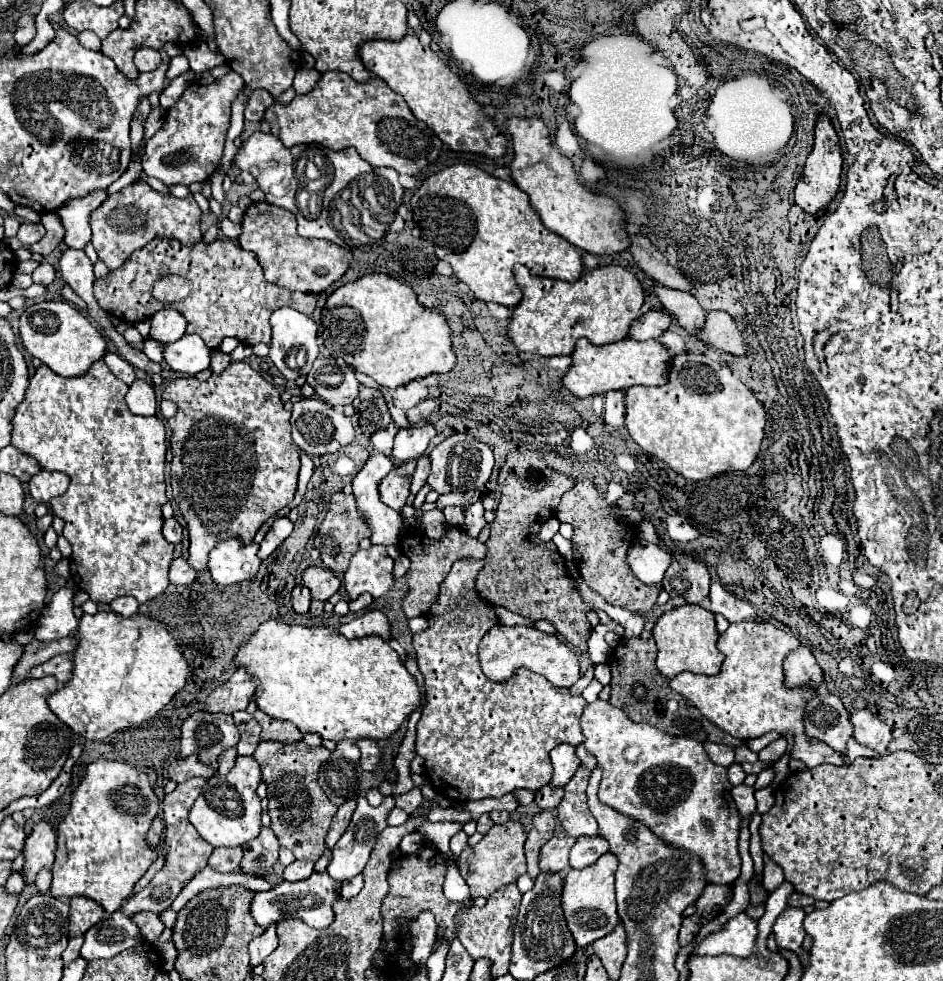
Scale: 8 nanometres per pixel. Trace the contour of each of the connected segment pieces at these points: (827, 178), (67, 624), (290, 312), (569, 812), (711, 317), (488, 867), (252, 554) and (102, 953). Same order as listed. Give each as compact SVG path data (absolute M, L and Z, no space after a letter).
M819 114L817 116L817 124L815 124L815 142L813 142L813 150L805 162L803 174L795 186L795 202L797 206L801 206L807 214L815 214L817 210L825 208L837 194L839 184L841 184L841 146L839 146L839 136L833 130L831 118L827 114Z
M65 584L59 592L53 594L51 602L42 610L41 617L37 621L34 638L38 641L52 641L61 636L69 636L77 630L79 620L73 614L73 596L75 588L71 584Z
M279 308L271 314L271 326L273 326L273 338L269 344L269 358L273 360L273 364L279 368L279 372L287 378L287 380L297 380L299 376L307 374L311 370L311 364L315 362L317 354L319 354L319 346L317 346L317 324L311 316L295 310L295 308Z
M579 766L575 776L571 778L571 782L565 786L565 798L557 808L559 820L565 828L565 832L575 838L599 834L599 826L597 826L593 814L589 812L587 796L585 796L589 776L591 776L591 770L587 770L587 766Z
M707 312L707 322L705 328L701 330L699 338L705 344L711 344L727 354L733 356L745 356L747 354L747 344L737 328L735 320L727 312Z
M509 820L505 824L495 824L479 844L475 846L465 846L463 852L459 854L459 872L465 878L469 890L471 890L471 898L479 898L485 896L489 898L499 886L509 884L509 882L517 882L517 878L521 874L527 872L525 868L525 828L521 822L517 820Z
M227 538L219 542L209 554L209 574L213 582L221 586L237 584L249 580L257 574L261 558L257 556L259 544L239 542L237 538Z
M117 910L99 924L95 924L91 930L87 930L81 958L85 958L87 962L113 958L121 950L127 950L129 946L137 946L141 942L143 938L139 934L139 928L125 914L121 914L121 910Z

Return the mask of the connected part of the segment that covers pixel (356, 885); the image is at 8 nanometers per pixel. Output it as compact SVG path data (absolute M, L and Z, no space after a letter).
M357 874L355 878L341 882L340 896L341 898L353 898L361 892L361 888L363 888L363 874Z

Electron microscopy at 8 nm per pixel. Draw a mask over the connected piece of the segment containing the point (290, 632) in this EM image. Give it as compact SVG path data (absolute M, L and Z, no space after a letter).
M267 620L249 638L249 642L239 648L235 662L239 668L245 668L253 678L261 682L255 694L259 710L267 712L273 718L293 722L303 734L315 732L323 740L341 742L359 738L391 738L407 720L407 716L423 706L423 694L417 686L417 680L407 672L399 654L375 634L367 638L347 640L339 634L331 634L329 628L323 626L307 628L289 626L279 620Z

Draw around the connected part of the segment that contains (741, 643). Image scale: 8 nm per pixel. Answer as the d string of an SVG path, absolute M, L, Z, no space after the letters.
M739 622L739 624L731 624L727 628L725 634L719 636L719 650L725 654L725 662L721 666L721 672L717 676L701 676L701 674L691 674L691 672L681 672L679 676L671 678L669 680L669 686L673 690L677 690L679 694L683 694L687 700L691 700L699 710L701 714L705 714L705 718L709 718L713 724L717 724L721 730L729 732L731 736L735 738L741 738L741 740L753 740L753 738L759 738L767 732L779 732L779 734L785 734L785 732L791 732L795 736L795 744L793 744L793 750L791 750L791 756L793 758L799 758L807 764L807 768L815 768L819 764L837 764L837 766L849 766L855 758L859 756L865 756L865 758L879 758L879 754L875 754L875 750L871 748L865 748L861 746L859 742L855 742L853 738L853 744L851 744L851 752L849 752L849 762L845 758L841 758L839 752L831 750L831 746L815 746L809 742L809 738L805 736L803 732L803 706L807 704L807 700L813 698L815 690L813 688L797 688L797 690L789 690L785 688L783 684L783 660L785 656L801 646L801 642L791 636L789 632L785 630L779 630L775 628L771 622Z

